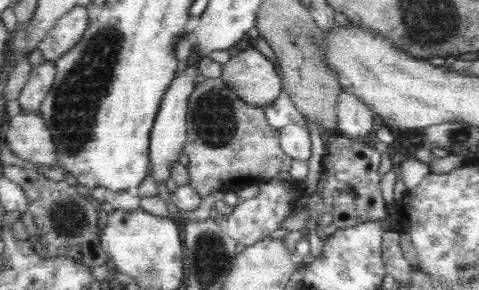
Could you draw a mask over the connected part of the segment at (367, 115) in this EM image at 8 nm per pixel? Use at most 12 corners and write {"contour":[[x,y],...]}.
{"contour":[[339,94],[337,134],[371,141],[376,115],[357,96]]}

